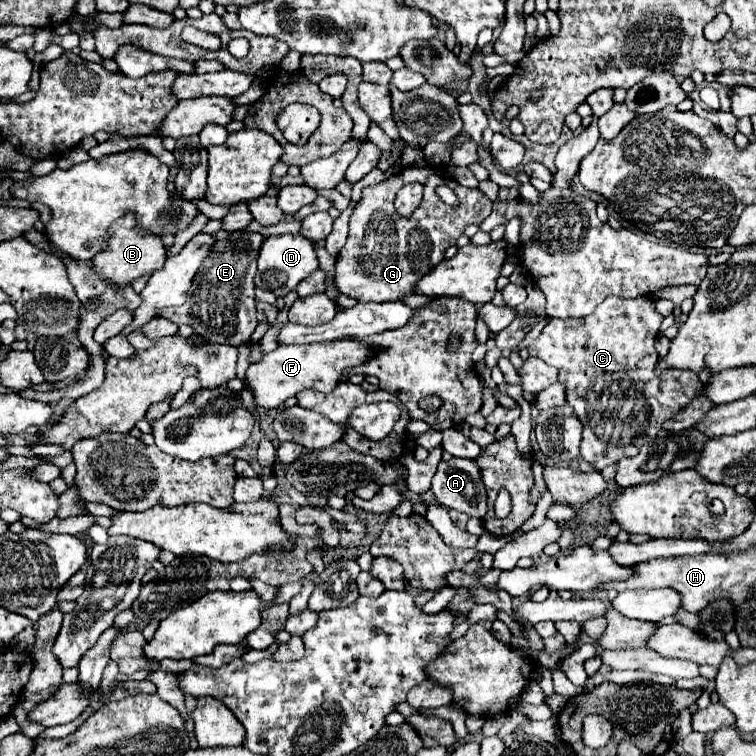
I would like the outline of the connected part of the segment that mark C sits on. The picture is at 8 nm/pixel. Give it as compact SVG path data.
M609 296L585 318L551 318L541 336L529 346L531 356L559 370L559 382L567 388L567 402L583 424L581 458L591 462L595 470L635 456L643 444L657 436L663 422L681 412L703 388L695 372L671 368L655 374L659 356L653 342L661 322L663 316L655 310L653 298L625 300Z

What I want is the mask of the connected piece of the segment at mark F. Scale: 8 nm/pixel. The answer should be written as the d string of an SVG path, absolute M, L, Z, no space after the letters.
M351 336L307 346L279 346L247 368L247 386L255 392L257 406L277 408L287 398L307 388L325 394L331 392L343 380L343 372L347 368L365 364L367 360L371 360L371 356L375 356L375 346L369 346L367 342Z

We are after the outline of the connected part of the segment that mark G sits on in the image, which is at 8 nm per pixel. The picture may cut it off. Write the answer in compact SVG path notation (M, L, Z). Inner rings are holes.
M403 168L403 172L389 176L385 182L377 186L369 186L363 190L363 198L353 210L349 220L349 236L347 244L341 248L335 264L335 286L339 292L355 298L357 302L397 302L403 300L405 294L415 292L415 284L445 258L445 250L455 244L455 240L463 234L467 224L481 224L491 214L493 202L479 190L471 190L461 186L457 180L447 176L441 168ZM409 182L423 182L423 202L413 214L413 218L403 220L395 214L393 198L397 190ZM447 184L455 190L459 204L445 204L435 188Z

